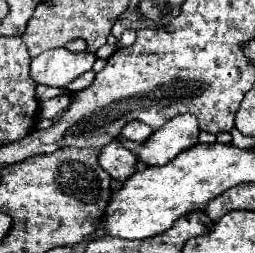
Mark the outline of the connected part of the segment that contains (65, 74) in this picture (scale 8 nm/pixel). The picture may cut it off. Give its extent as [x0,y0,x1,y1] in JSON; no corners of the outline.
[31,48,97,88]

